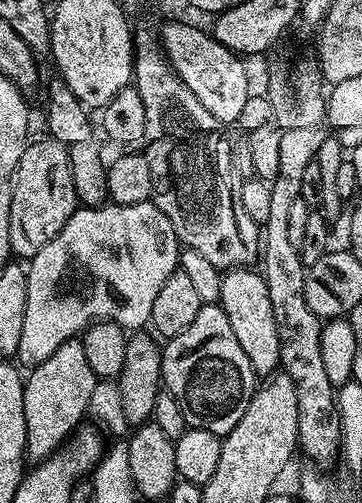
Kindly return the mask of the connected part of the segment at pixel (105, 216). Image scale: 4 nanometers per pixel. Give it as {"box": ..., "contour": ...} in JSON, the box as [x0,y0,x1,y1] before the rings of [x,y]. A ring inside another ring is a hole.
{"box":[16,200,181,367],"contour":[[[151,200],[129,205],[103,203],[95,208],[78,207],[70,219],[66,219],[62,231],[58,231],[58,235],[54,235],[54,239],[27,262],[26,315],[22,319],[22,339],[16,352],[19,364],[27,367],[41,365],[58,351],[62,343],[83,334],[97,321],[112,321],[125,331],[147,326],[152,320],[154,298],[158,291],[162,291],[162,283],[177,272],[181,248],[174,227],[170,227],[170,219],[166,219]],[[68,261],[73,271],[84,277],[81,289],[68,289]]]}

